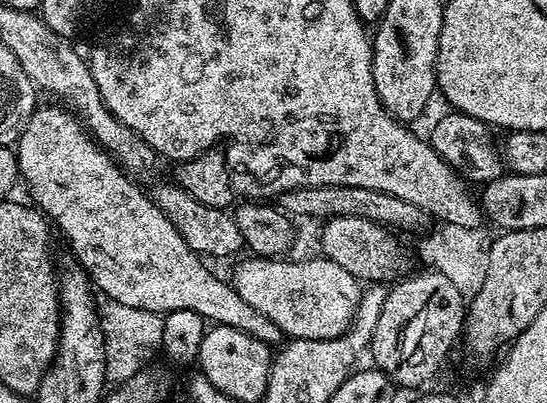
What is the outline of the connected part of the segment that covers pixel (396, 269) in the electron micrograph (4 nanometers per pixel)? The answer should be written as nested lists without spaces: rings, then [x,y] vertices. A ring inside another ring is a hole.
[[[331,217],[323,225],[321,256],[340,263],[359,283],[394,283],[411,272],[409,255],[386,226],[356,217]]]

